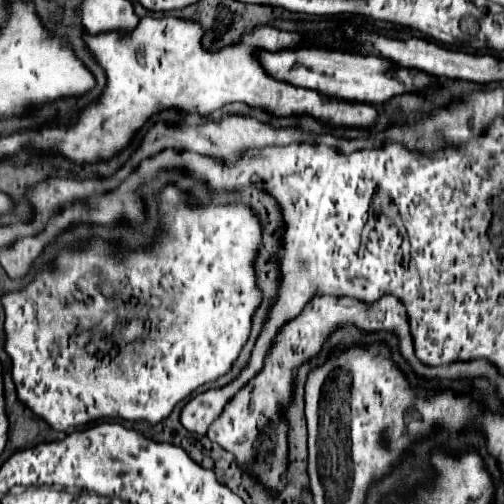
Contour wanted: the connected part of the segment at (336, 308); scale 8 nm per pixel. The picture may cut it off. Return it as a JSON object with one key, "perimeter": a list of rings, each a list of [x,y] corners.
{"perimeter":[[[315,294],[295,318],[291,318],[279,328],[277,336],[271,342],[269,354],[265,356],[263,368],[225,404],[221,415],[213,420],[213,424],[207,430],[207,436],[213,442],[221,444],[231,454],[235,454],[239,464],[253,464],[251,468],[253,472],[261,472],[263,464],[265,468],[271,468],[271,474],[265,472],[263,476],[263,484],[267,484],[271,490],[277,488],[281,474],[285,472],[285,466],[287,466],[287,422],[281,416],[279,406],[289,404],[295,370],[311,356],[317,356],[323,342],[331,334],[331,330],[335,330],[339,324],[345,324],[345,322],[355,322],[357,328],[363,328],[367,332],[389,330],[389,332],[399,334],[399,346],[401,346],[403,358],[407,358],[411,362],[411,368],[423,378],[439,378],[439,380],[441,378],[453,378],[453,380],[487,378],[487,380],[493,380],[485,372],[487,366],[483,364],[489,364],[485,358],[473,360],[473,362],[453,362],[453,364],[449,362],[445,366],[421,364],[421,360],[415,356],[413,336],[409,330],[409,318],[407,318],[405,304],[393,294],[385,294],[373,304],[365,304],[349,296]]]}

